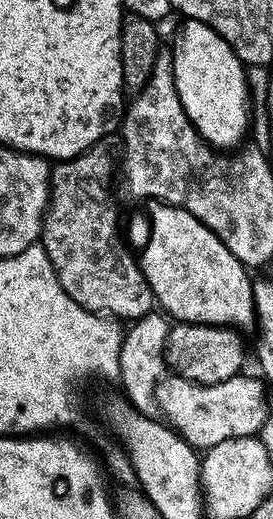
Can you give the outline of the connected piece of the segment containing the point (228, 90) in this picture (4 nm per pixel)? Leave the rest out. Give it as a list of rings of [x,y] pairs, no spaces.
[[[184,19],[182,23],[183,25],[180,26],[179,33],[175,36],[175,41],[169,45],[171,65],[173,66],[173,82],[177,90],[177,98],[181,98],[181,106],[185,110],[187,117],[193,122],[193,126],[199,131],[199,136],[207,141],[212,148],[216,150],[238,149],[244,143],[243,135],[247,132],[247,76],[243,73],[245,65],[243,61],[237,58],[237,54],[229,46],[229,42],[225,42],[225,38],[221,38],[221,34],[217,34],[217,30],[213,30],[205,22],[197,22],[196,20]]]

